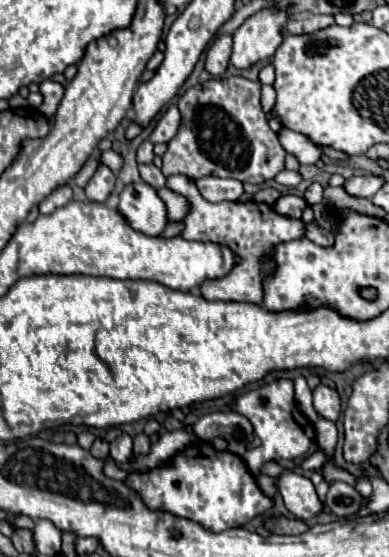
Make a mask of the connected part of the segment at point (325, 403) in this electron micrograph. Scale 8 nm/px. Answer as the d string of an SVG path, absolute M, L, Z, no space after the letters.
M318 386L314 390L314 408L318 412L318 416L336 422L340 416L340 398L338 392L328 388L328 386Z

